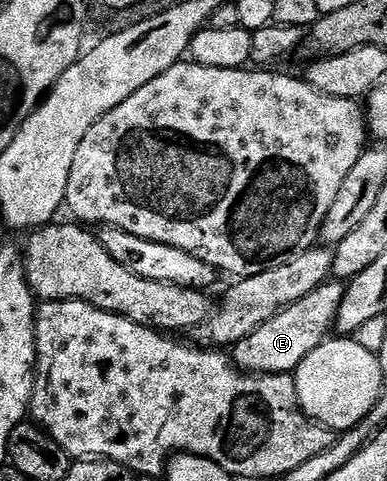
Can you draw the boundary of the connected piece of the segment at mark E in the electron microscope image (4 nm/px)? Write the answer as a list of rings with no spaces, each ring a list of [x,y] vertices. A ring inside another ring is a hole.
[[[330,279],[315,291],[311,291],[311,295],[299,299],[299,303],[295,303],[291,307],[279,311],[279,315],[267,319],[267,323],[263,323],[263,327],[255,327],[255,331],[251,331],[251,335],[247,335],[247,339],[239,339],[239,343],[232,346],[231,356],[234,365],[242,373],[292,374],[299,367],[299,363],[303,363],[303,359],[307,359],[307,355],[311,355],[311,351],[315,351],[315,347],[319,347],[334,332],[339,315],[339,303],[343,303],[345,288],[346,286],[342,282]]]

